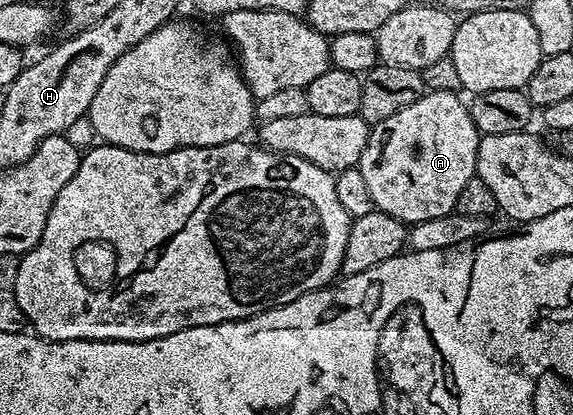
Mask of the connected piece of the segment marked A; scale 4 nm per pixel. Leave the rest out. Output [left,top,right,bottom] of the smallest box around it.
[357,91,481,223]

